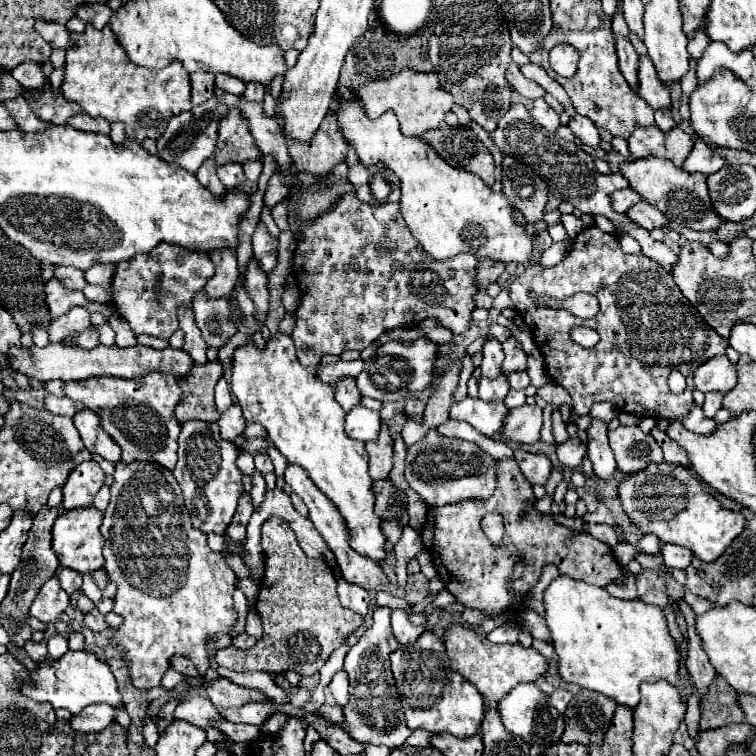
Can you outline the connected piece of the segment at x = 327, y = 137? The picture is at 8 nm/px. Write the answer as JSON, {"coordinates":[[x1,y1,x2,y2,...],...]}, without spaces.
{"coordinates":[[328,113,308,143,288,139,288,153,294,161,294,169,310,173,314,177,324,177,346,159,348,145,342,141,342,133,336,125,334,113]]}

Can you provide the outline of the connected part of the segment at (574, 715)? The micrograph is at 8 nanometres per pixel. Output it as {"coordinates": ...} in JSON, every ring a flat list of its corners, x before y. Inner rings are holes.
{"coordinates":[[580,689,564,713,566,729,560,737,562,743,600,745,614,711,616,703,608,697,602,697,590,689]]}

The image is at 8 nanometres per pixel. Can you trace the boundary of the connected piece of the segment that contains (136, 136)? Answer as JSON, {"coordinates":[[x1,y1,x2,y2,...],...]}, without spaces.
{"coordinates":[[86,23,84,33,72,33,74,39,74,51,66,51,66,65,64,65,64,81,62,81,62,95,70,101,76,101,84,113,92,117,106,117,110,123,112,121,122,121,126,125,126,137,142,143,146,137,158,139,170,115,182,113,192,109,190,101,190,77,180,61,172,61,166,69,160,71,150,71,150,69,140,69,140,65,134,65,128,57,126,51,120,47,116,41,114,31,110,25,104,29,96,29,92,23]]}

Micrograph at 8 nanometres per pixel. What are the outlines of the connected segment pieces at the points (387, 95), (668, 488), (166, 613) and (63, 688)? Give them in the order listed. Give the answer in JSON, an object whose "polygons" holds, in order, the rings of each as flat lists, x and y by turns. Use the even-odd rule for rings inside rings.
{"polygons":[[[404,69,398,75,382,81,372,81,364,87,356,87,354,93,364,101,366,115,376,119,384,111,392,109,400,121,400,129,406,137,422,137,428,129,438,129,444,125,446,113,452,109,454,101,450,97,450,91,440,87,436,73,418,73,412,69]],[[654,463,644,471,630,475,620,485,620,497,624,511,644,533,654,533,662,543,674,543,688,547,694,557,702,561,718,559,730,541,742,533,746,519,738,511,724,509,710,493,706,493,700,481,692,475,688,467]],[[120,461,116,463,110,493,112,499,102,521,102,535,106,541,104,567,118,585,114,611,124,617,124,623,112,633,112,641,126,649,132,683,140,689,158,687,164,671,168,669,168,661,175,654,186,655,196,665,198,673,206,673,210,669,210,637,218,631,230,633,238,619,232,601,236,587,234,571,220,553,214,553,208,547,206,533,192,527,190,515,182,505,180,485,172,471,150,461]],[[68,651,62,659,50,661,50,657,38,667,36,673,30,673,34,685,22,685,22,693,34,701,48,701,54,709,64,707,72,715,80,713,90,703,108,703,122,705,122,693,118,691,116,679,106,661,100,661,94,653,88,651]]]}

